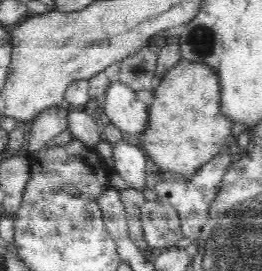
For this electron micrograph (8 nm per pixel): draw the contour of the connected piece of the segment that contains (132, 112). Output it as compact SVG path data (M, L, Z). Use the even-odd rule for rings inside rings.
M111 82L103 97L102 107L111 123L131 139L147 129L148 107L135 98L135 92L121 82Z

